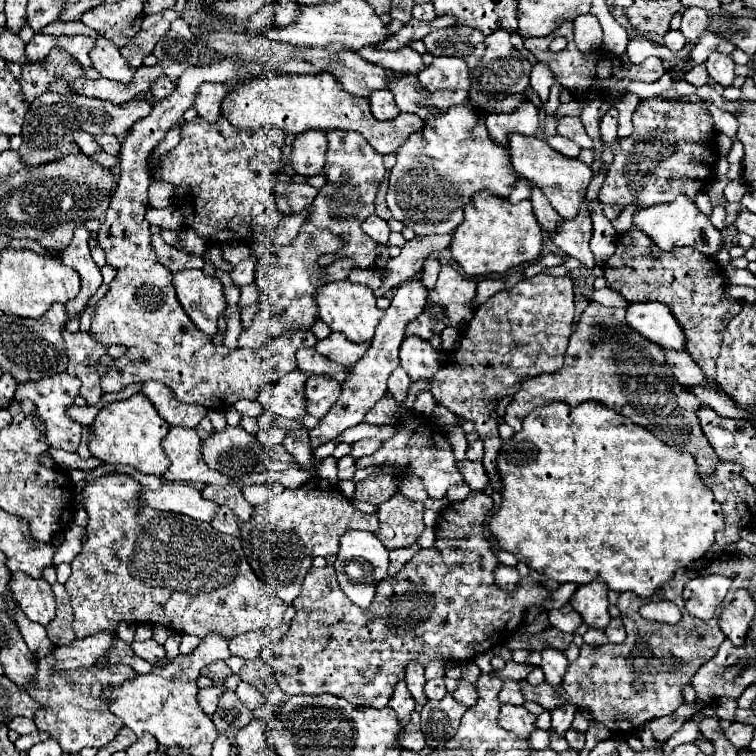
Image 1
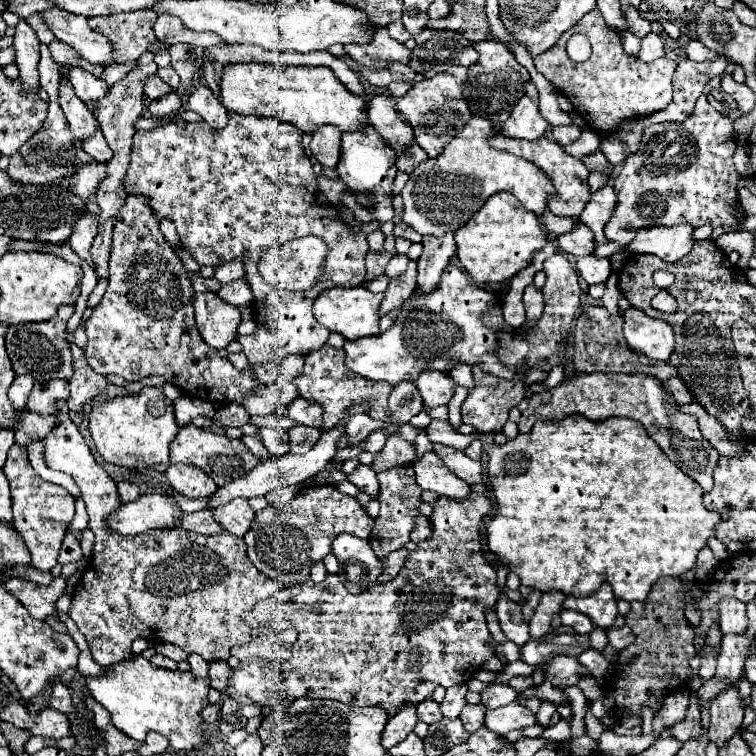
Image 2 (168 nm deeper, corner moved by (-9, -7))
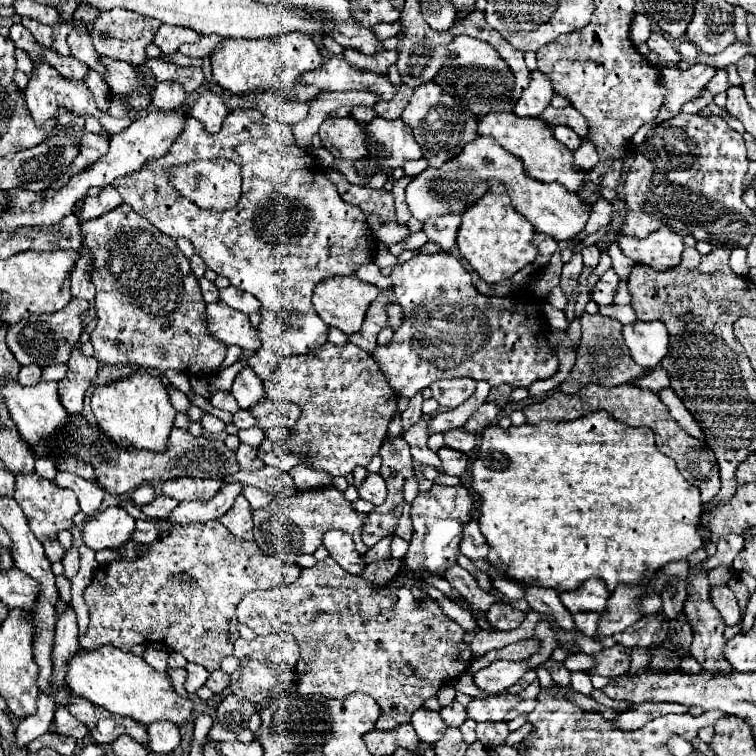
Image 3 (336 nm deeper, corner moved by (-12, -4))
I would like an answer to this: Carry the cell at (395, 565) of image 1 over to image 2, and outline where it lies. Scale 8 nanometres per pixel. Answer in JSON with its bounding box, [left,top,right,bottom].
[377,550,407,582]

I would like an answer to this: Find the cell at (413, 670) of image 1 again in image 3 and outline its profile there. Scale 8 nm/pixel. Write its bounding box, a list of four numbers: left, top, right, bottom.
[412,707,448,743]

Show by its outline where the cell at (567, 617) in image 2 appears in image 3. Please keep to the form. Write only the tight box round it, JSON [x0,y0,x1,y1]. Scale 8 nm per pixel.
[572,613,600,637]

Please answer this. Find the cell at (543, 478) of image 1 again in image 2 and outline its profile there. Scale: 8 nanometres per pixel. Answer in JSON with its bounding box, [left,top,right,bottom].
[487,416,723,602]

